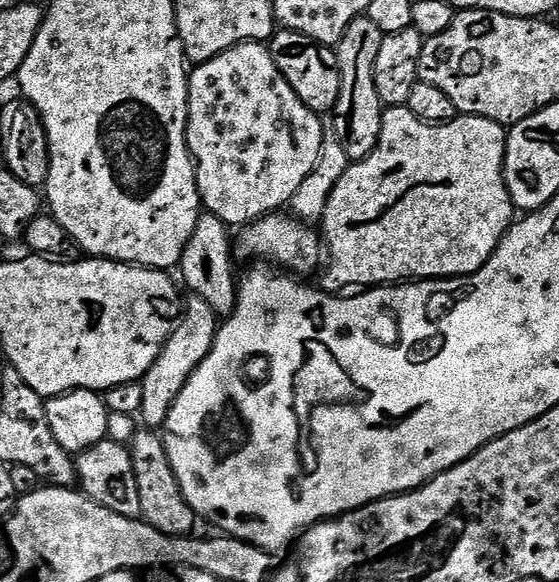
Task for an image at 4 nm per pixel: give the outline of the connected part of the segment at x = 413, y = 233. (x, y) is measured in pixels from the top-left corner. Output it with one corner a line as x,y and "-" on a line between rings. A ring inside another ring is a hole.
408,106
403,107
385,107
381,116
381,132
379,133
379,141
375,145
375,149
365,159
358,159
350,162
347,173
343,173
343,177
339,177
339,185
335,185
335,190
332,191
331,197
327,201
327,209
325,210
325,218
323,220
323,239
327,244
327,255
333,258
333,264
329,267
329,272
325,275
324,286
329,289
337,289
333,287
349,287
345,289
368,289
378,285
396,285
402,281
424,281
427,279
451,279
459,275
473,275
482,265
485,264
489,258
495,253
495,249
501,243
501,238
506,235
509,228
515,222
515,208
509,190
505,184
505,141
507,138
507,131
502,124
491,121
487,117
479,117
478,115
463,115
458,114
456,119
447,121
446,123
428,123
419,117
415,117
415,113
411,113

